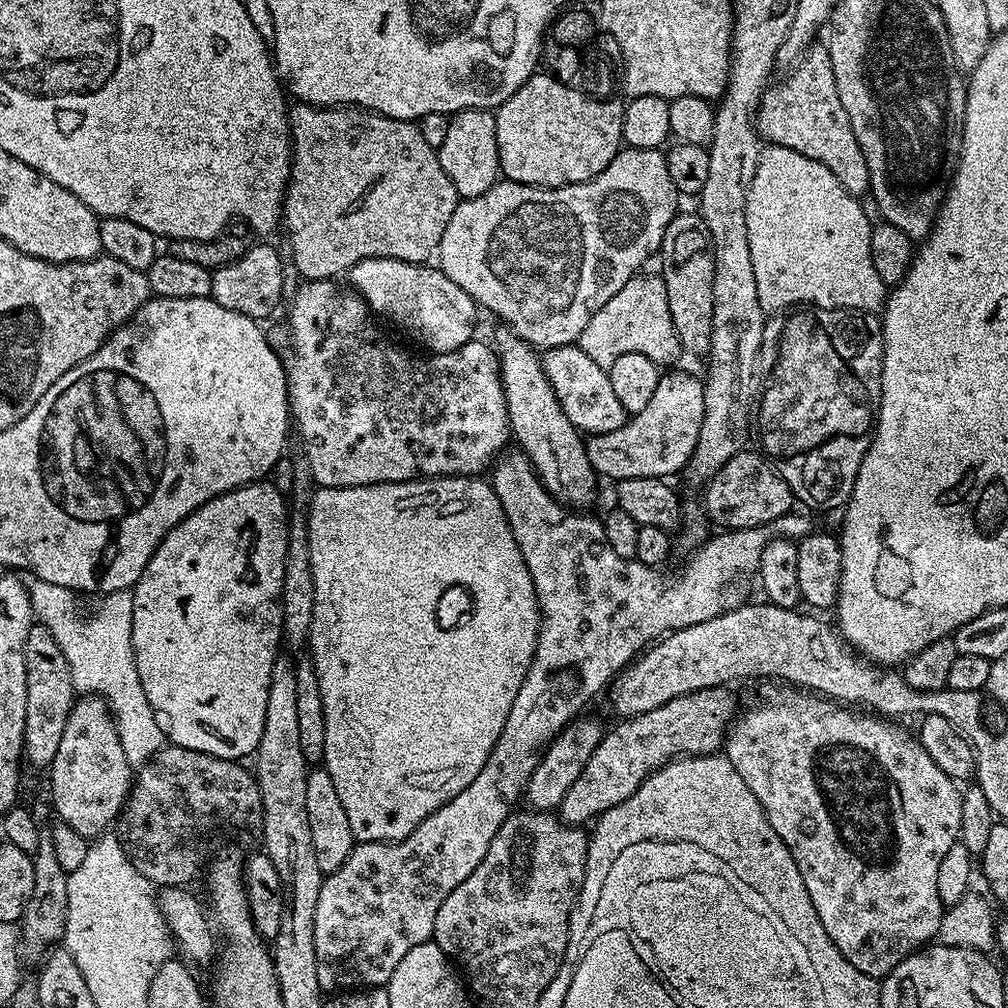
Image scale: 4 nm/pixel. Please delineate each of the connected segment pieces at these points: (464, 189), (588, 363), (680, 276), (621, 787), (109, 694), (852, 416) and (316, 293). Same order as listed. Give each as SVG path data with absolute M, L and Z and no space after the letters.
M468 108L457 112L448 121L446 138L438 150L446 178L454 182L454 190L465 200L486 194L501 175L496 141L496 117L487 108Z
M579 343L549 348L543 353L542 359L546 378L550 386L554 386L554 394L577 432L588 436L610 434L628 423L630 414L614 395L614 386L610 386L606 369L587 356Z
M677 211L670 226L666 226L666 234L660 243L659 260L658 272L664 278L670 318L674 322L681 349L685 353L707 353L714 326L714 254L710 230L706 230L706 222L699 211Z
M721 686L718 688L707 688L706 690L698 690L690 694L682 694L678 698L674 698L670 702L666 702L662 706L658 706L658 710L646 710L646 714L638 714L637 716L629 716L621 719L620 724L616 724L613 728L609 727L605 731L604 737L600 740L598 750L594 750L594 754L590 754L590 762L586 762L586 770L582 770L582 774L578 774L578 782L574 782L574 786L570 786L570 790L566 790L566 798L562 798L560 807L558 809L558 816L565 824L573 826L587 825L587 820L591 821L597 814L610 810L614 806L618 806L618 802L622 802L626 798L630 798L640 789L640 784L647 776L652 775L653 772L659 770L663 764L669 764L671 760L679 760L682 756L710 756L719 753L724 747L726 733L733 720L737 719L738 711L736 712L736 696L732 693L733 689L728 686Z
M35 578L27 581L32 615L35 623L46 626L50 634L54 634L54 642L58 642L62 654L66 654L66 662L70 662L70 678L72 687L77 693L87 694L92 698L99 698L108 703L112 710L112 717L116 719L118 738L122 742L122 750L126 754L126 762L133 766L144 764L165 743L164 731L158 726L156 712L146 698L146 690L142 690L142 682L138 678L136 659L132 649L132 623L134 622L134 602L131 591L110 592L89 616L83 616L76 605L77 593L66 586L54 586L54 582L46 582Z
M799 310L793 311L791 315L780 332L776 365L772 368L768 385L765 388L763 385L758 411L754 416L755 431L756 428L760 431L758 444L768 444L763 453L765 457L772 452L799 451L799 448L807 447L808 444L816 444L816 440L824 440L824 436L832 436L832 432L867 433L874 424L868 417L868 408L864 408L864 392L860 392L860 384L856 384L856 380L844 372L844 364L840 364L840 360L836 360L836 352L828 348L828 340L824 340L824 332L816 328L816 320L812 320L812 316L802 315Z
M335 279L331 280L304 280L296 289L295 295L291 297L292 305L288 308L288 333L284 336L284 345L279 345L278 355L284 365L284 377L288 380L288 407L290 409L291 419L294 421L294 428L300 431L300 444L304 447L303 459L306 461L315 483L322 488L353 488L354 486L366 486L367 484L397 484L398 482L406 482L407 480L422 480L434 476L474 476L479 477L484 467L487 469L489 465L497 459L498 454L505 451L504 443L510 440L510 429L508 426L508 407L506 406L506 394L504 387L500 381L500 358L496 354L495 347L491 343L483 344L480 338L473 338L462 346L458 346L453 352L432 352L425 354L426 356L415 356L412 352L407 352L404 348L396 348L396 344L392 340L384 337L384 332L375 324L373 311L368 307L368 301L360 295L359 292L351 287L343 288L340 282Z

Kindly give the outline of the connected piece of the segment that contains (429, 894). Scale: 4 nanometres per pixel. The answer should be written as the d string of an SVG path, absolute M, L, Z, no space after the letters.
M511 450L505 451L495 461L491 472L490 483L496 491L498 502L502 502L502 510L506 514L506 522L514 534L514 542L518 542L518 550L526 562L526 570L530 570L530 578L534 582L534 590L536 591L536 601L540 607L540 633L536 639L534 658L530 662L530 670L526 674L526 678L514 698L514 706L510 706L510 714L506 714L506 726L502 726L502 734L498 738L494 750L486 758L482 770L478 770L478 778L474 778L474 782L470 782L470 786L466 786L458 795L450 798L450 802L446 802L438 810L434 810L434 814L427 816L405 840L399 842L357 843L356 847L352 849L350 858L346 858L346 862L342 862L340 869L336 872L327 873L323 877L321 893L318 896L317 913L314 914L314 950L316 951L318 982L324 990L330 989L332 983L336 983L338 986L337 989L340 990L356 990L361 986L387 985L388 980L394 974L394 970L397 969L402 958L410 953L410 950L414 949L414 946L432 940L434 918L438 918L438 906L442 906L442 902L446 902L446 898L450 898L453 890L458 886L462 886L462 882L466 882L466 878L470 878L470 874L474 874L478 862L482 862L482 858L486 858L486 854L490 850L490 842L494 842L494 834L498 834L502 822L506 822L506 818L512 815L514 809L517 807L516 799L519 796L521 799L525 795L528 780L532 777L532 771L535 770L536 763L540 761L542 749L551 744L552 739L566 725L577 719L587 709L584 707L604 687L605 691L615 681L616 677L653 642L677 628L694 626L698 622L710 622L710 618L718 618L730 610L742 607L746 602L744 587L748 584L748 575L751 572L753 575L759 569L762 550L766 546L768 539L770 539L769 529L764 526L724 530L719 533L721 536L716 536L716 534L709 535L708 539L685 559L689 560L685 562L684 568L678 569L673 576L663 576L663 571L660 568L651 568L640 560L627 560L626 558L622 558L622 554L614 554L614 550L610 550L610 542L606 542L603 523L597 517L595 520L592 516L584 516L588 514L585 514L583 511L573 510L571 507L559 504L542 486L538 474L532 469L532 463L528 461L528 456L525 452L519 450L513 450L513 452Z

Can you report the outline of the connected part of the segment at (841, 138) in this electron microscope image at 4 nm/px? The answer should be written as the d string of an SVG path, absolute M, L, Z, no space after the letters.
M820 42L813 43L792 70L781 84L773 83L765 91L756 107L754 123L761 141L778 148L789 148L806 158L822 162L822 166L826 166L826 170L842 182L851 196L859 198L865 195L869 191L870 170L866 170L866 158L862 158L862 146L858 146L858 138L854 138L854 129L850 127L850 118L846 118L842 98L838 98L838 86L834 86L834 66L830 66L827 47Z

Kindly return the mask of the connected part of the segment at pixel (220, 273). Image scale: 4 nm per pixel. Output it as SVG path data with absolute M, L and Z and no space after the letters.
M253 243L233 264L227 264L225 268L217 268L212 272L211 299L226 306L226 310L234 310L257 322L263 321L263 316L270 315L279 306L280 300L285 299L285 265L285 261L280 261L279 254L270 245Z

